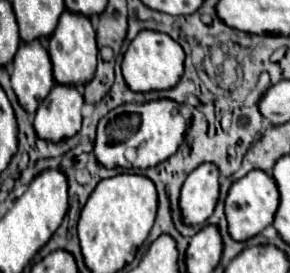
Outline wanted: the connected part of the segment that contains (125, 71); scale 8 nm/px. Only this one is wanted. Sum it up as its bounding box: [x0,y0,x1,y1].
[122,29,184,91]

